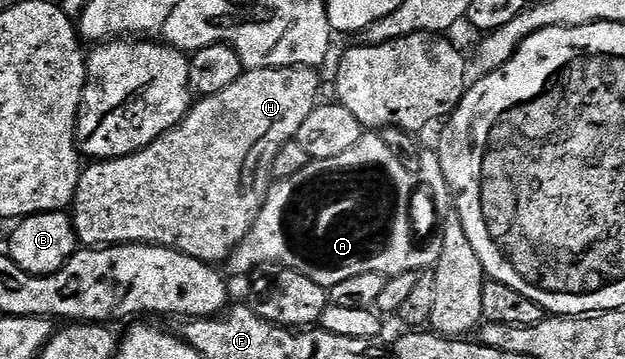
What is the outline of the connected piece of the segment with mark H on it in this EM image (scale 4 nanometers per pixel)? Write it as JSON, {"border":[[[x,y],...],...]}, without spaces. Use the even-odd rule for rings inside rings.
{"border":[[[291,66],[290,68],[262,68],[261,70],[244,70],[228,88],[222,88],[222,92],[209,94],[201,97],[200,102],[191,107],[184,119],[171,130],[166,131],[158,140],[150,145],[143,146],[133,154],[127,154],[121,158],[110,158],[107,160],[96,160],[91,163],[88,171],[81,173],[76,179],[76,193],[72,196],[70,207],[70,219],[72,228],[77,239],[85,247],[95,248],[98,246],[118,246],[121,242],[143,242],[145,244],[159,244],[168,246],[171,250],[177,250],[186,256],[197,258],[209,264],[223,263],[229,254],[236,248],[240,241],[248,233],[253,218],[260,205],[260,194],[256,192],[256,176],[262,160],[257,150],[263,143],[270,144],[273,148],[291,141],[300,127],[302,120],[312,111],[317,103],[316,98],[316,74],[315,69],[307,66]]]}

